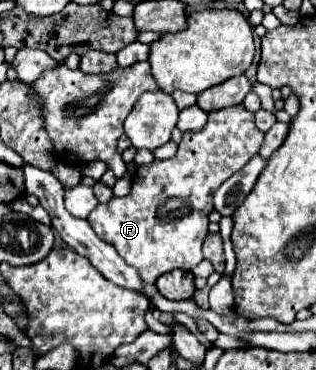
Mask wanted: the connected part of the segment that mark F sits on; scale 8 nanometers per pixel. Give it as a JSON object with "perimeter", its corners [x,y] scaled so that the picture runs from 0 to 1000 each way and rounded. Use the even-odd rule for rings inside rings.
{"perimeter":[[[769,281],[731,286],[718,297],[661,303],[655,335],[630,357],[579,357],[566,384],[566,411],[541,432],[491,432],[472,449],[440,449],[421,476],[415,519],[389,535],[358,530],[345,546],[313,551],[275,589],[288,616],[313,643],[358,659],[377,692],[421,719],[459,762],[491,762],[509,741],[535,730],[611,730],[636,703],[636,659],[655,638],[661,589],[655,578],[674,568],[668,524],[693,508],[731,470],[763,459],[820,405],[832,384],[832,357],[807,335],[807,308],[782,303]]]}

